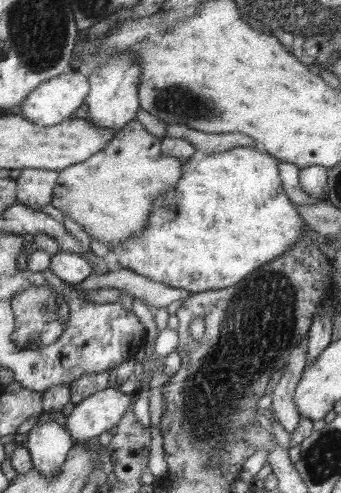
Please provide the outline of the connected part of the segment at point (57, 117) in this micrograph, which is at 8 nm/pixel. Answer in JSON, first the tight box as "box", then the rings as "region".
{"box":[18,70,90,126],"region":[[[72,70],[38,85],[18,113],[40,126],[54,126],[74,116],[90,90],[87,70]]]}

